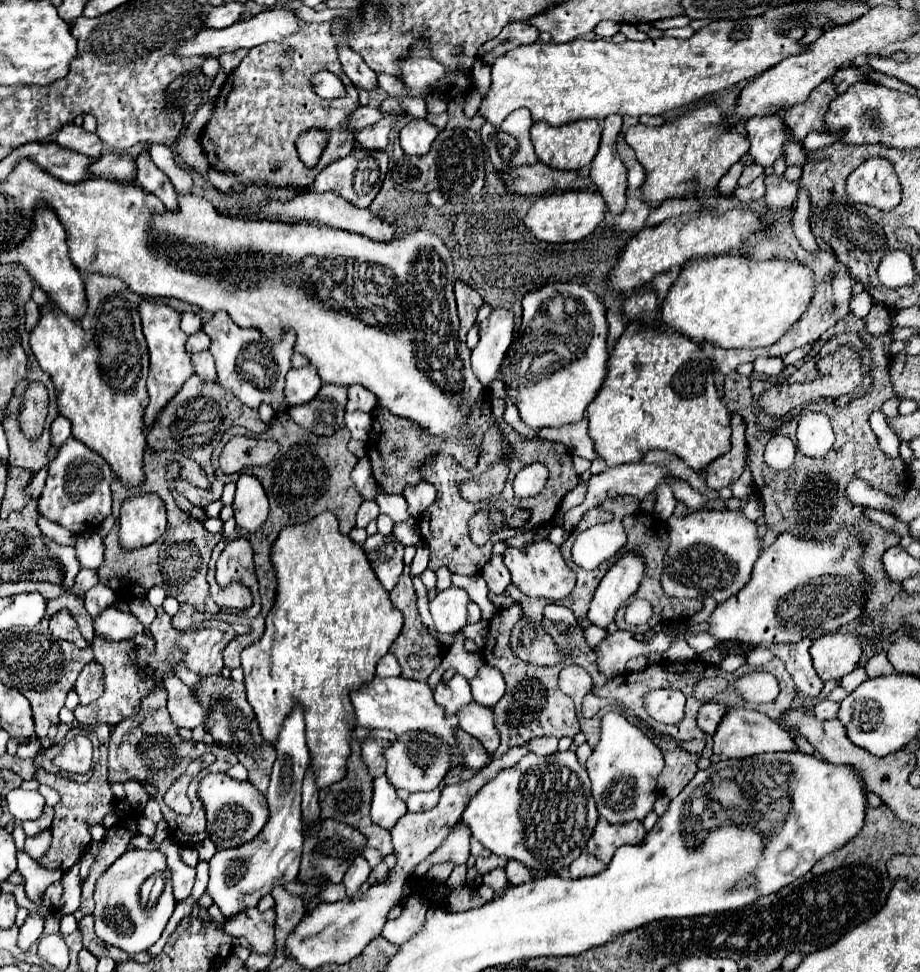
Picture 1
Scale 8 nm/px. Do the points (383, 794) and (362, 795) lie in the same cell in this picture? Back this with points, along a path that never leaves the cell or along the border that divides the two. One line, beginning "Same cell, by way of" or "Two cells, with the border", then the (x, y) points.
Two cells, with the border (373, 779), (374, 791), (370, 810), (372, 820), (376, 824), (379, 824), (382, 828), (391, 831)

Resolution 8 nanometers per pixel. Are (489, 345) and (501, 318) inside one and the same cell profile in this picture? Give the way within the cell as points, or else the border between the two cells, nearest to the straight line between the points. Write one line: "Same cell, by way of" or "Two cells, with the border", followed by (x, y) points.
Same cell, by way of (493, 332)

